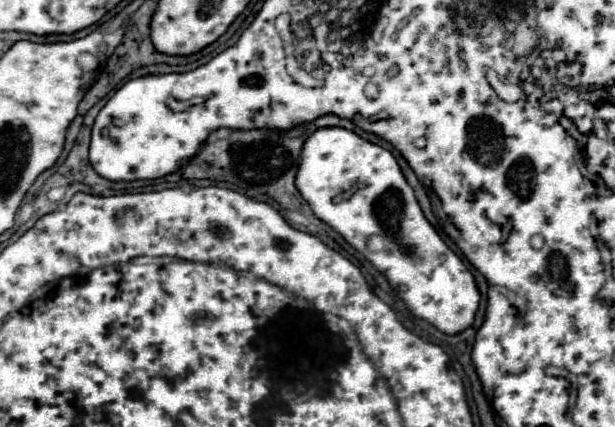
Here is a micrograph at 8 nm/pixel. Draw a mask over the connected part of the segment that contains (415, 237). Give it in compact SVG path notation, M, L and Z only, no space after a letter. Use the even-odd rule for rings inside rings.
M318 129L314 135L308 137L308 141L302 147L302 161L296 175L296 187L302 193L302 197L310 203L314 215L328 223L332 229L336 229L356 251L360 251L390 281L392 289L398 293L398 297L404 299L404 303L416 317L430 321L448 335L462 333L474 323L474 315L480 305L480 291L476 287L476 281L470 269L464 265L464 261L440 239L440 235L428 223L418 205L414 189L408 185L402 169L398 167L394 155L388 149L368 143L348 129ZM354 183L362 183L362 187L350 199L336 201L336 197L342 195L346 187L354 187ZM372 235L380 235L384 239L386 245L382 251L370 251L366 247Z

